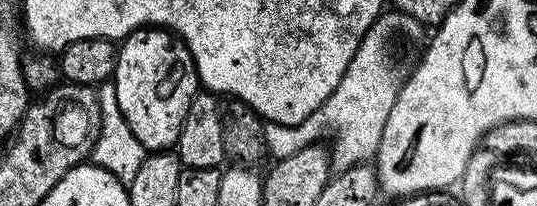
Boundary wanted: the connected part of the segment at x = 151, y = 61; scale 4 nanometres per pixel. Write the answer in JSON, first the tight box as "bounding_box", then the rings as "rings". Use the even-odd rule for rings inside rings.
{"bounding_box":[113,28,201,152],"rings":[[[144,28],[134,30],[122,39],[118,51],[117,68],[113,81],[117,92],[117,104],[121,104],[125,124],[133,128],[133,136],[141,140],[141,144],[148,152],[170,151],[181,136],[181,124],[185,124],[185,112],[189,112],[189,104],[193,96],[201,90],[199,74],[195,70],[195,61],[186,42],[166,28]]]}

